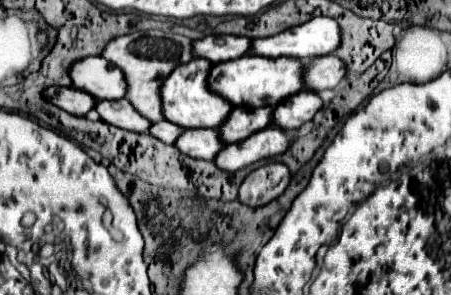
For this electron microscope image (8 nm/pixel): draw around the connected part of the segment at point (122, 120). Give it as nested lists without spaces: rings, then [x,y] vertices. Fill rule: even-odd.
[[[122,98],[122,100],[102,100],[96,104],[96,110],[100,118],[112,126],[118,126],[122,130],[138,132],[144,134],[150,130],[150,120],[146,120],[142,114],[138,114],[132,104]]]

